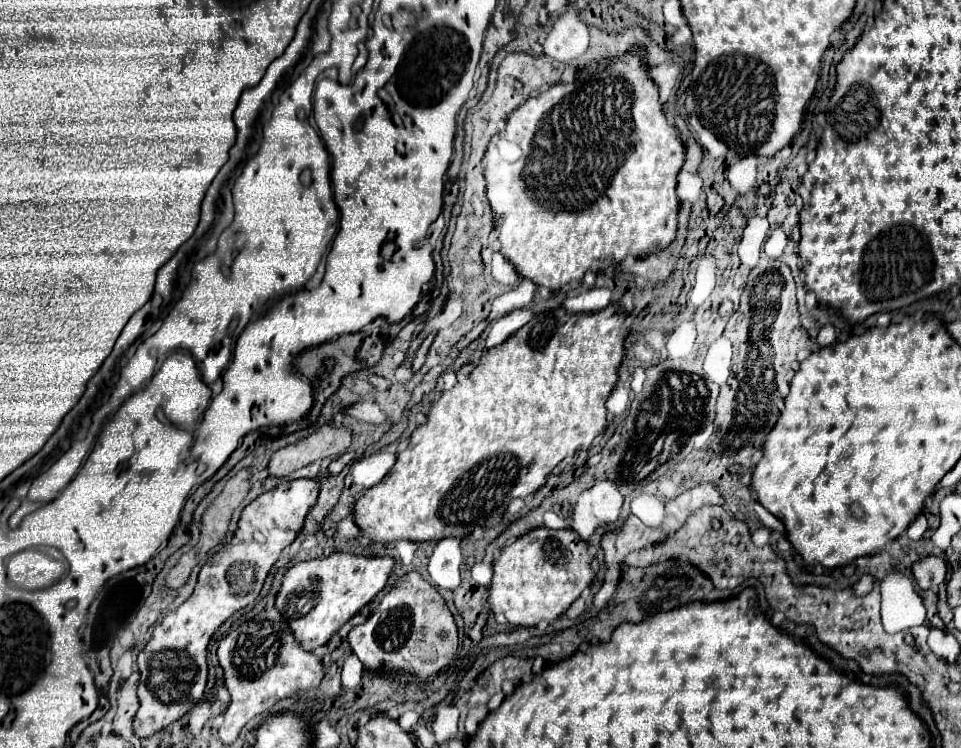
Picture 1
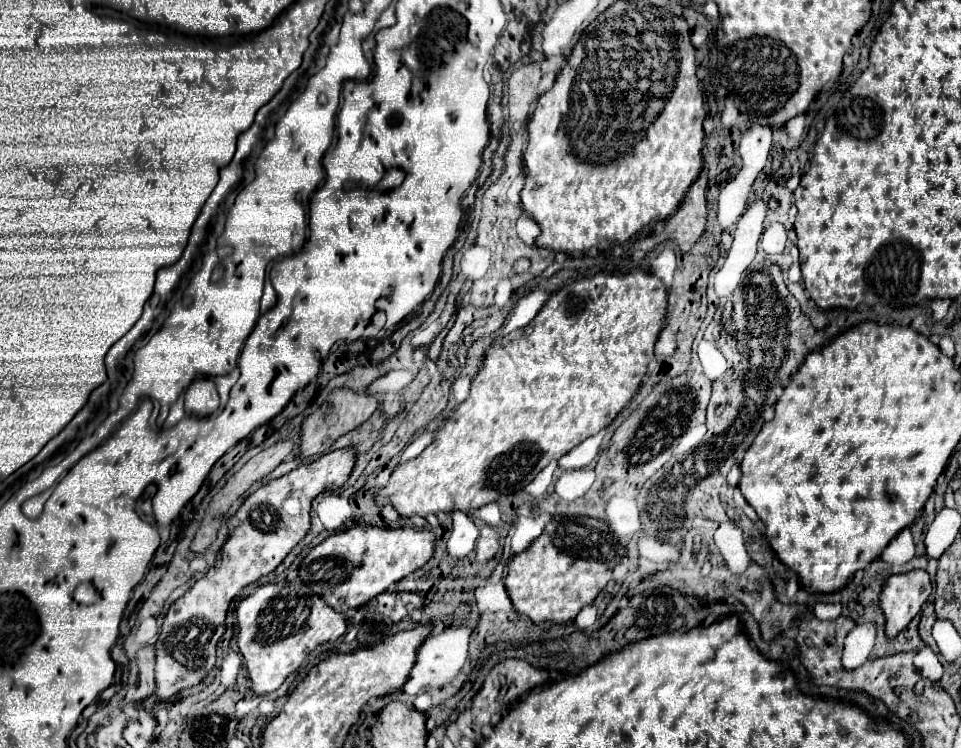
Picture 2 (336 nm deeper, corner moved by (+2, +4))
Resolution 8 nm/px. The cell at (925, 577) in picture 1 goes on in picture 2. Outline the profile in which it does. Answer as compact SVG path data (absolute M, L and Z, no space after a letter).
M921 569L889 577L879 595L879 607L885 615L885 635L895 639L921 611L929 595L931 579Z

